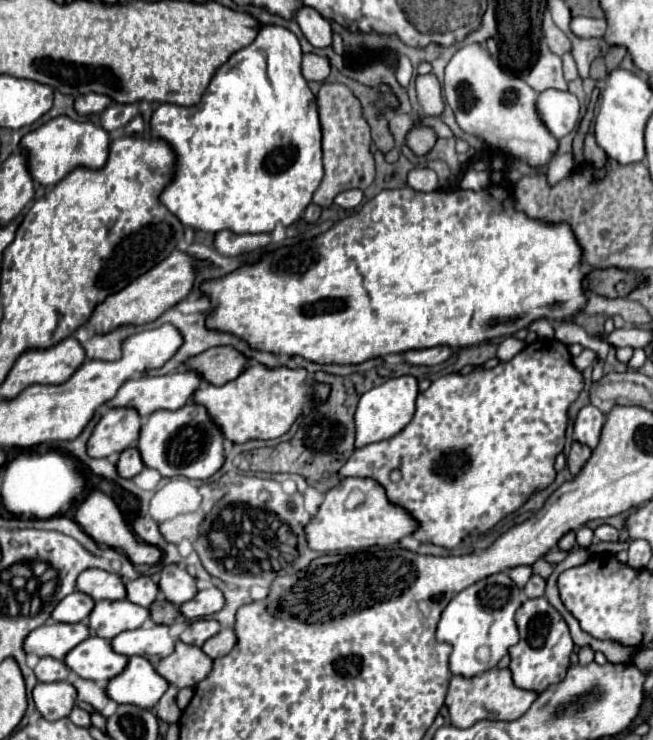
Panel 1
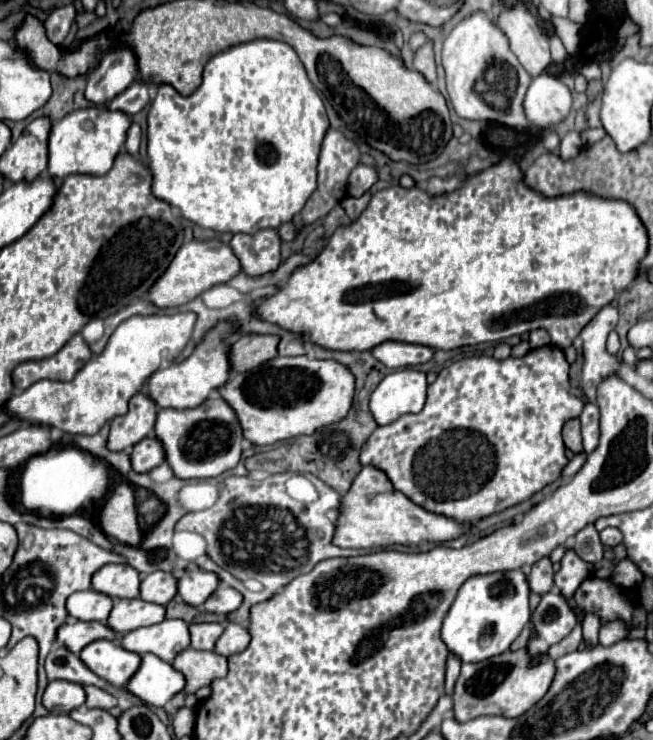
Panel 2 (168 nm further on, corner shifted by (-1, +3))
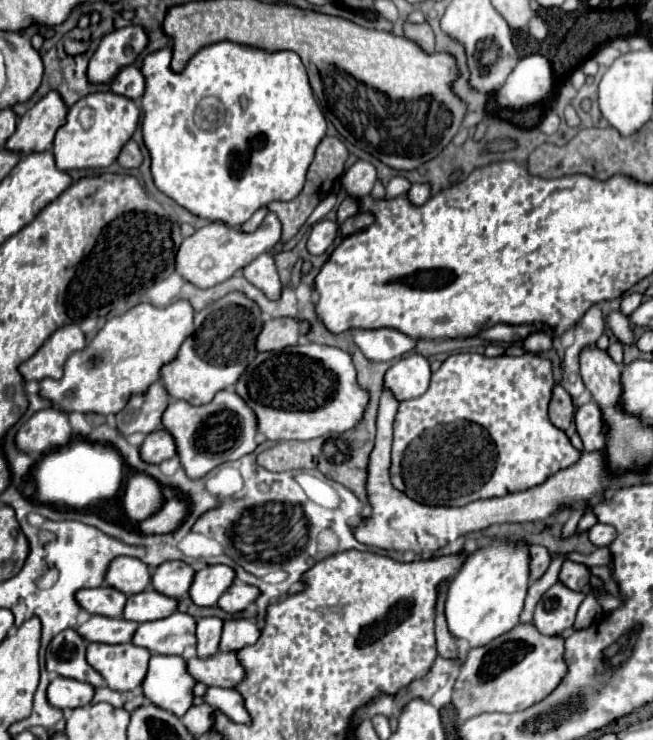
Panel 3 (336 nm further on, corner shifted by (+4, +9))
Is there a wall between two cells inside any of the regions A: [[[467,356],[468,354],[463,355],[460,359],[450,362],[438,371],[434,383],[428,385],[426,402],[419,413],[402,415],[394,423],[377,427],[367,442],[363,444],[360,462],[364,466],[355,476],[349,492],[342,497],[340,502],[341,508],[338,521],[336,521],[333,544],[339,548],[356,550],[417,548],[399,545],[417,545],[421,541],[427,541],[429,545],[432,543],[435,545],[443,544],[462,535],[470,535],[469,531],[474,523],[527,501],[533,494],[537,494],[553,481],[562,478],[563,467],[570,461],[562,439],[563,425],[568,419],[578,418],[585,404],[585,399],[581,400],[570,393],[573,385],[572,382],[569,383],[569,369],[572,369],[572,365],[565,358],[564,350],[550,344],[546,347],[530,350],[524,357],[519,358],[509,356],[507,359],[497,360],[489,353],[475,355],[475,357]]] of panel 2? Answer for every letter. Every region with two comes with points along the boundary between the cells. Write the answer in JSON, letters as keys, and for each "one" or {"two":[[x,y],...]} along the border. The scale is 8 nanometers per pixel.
{"A":{"two":[[364,466],[373,464],[379,468],[397,490],[427,510],[472,524]]}}

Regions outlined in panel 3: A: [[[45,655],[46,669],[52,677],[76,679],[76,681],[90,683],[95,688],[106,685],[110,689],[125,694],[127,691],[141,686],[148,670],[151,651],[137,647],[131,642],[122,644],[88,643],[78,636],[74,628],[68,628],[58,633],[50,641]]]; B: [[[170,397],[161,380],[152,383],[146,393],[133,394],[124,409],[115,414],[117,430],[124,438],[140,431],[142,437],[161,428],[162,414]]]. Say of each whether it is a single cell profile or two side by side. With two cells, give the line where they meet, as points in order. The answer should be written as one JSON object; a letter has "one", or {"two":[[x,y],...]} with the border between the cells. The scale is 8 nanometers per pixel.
{"A":{"two":[[88,643],[85,649],[85,658],[106,684]]},"B":"one"}

